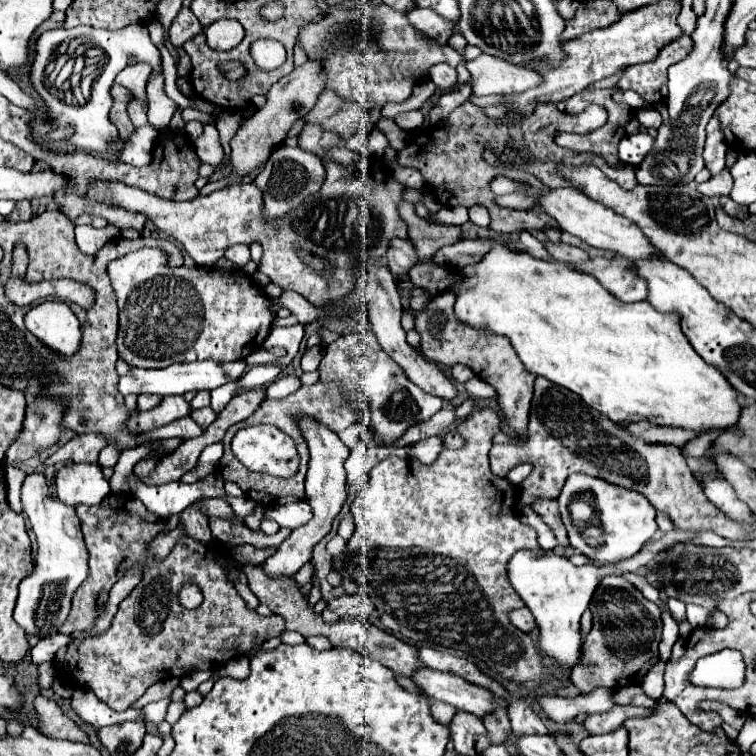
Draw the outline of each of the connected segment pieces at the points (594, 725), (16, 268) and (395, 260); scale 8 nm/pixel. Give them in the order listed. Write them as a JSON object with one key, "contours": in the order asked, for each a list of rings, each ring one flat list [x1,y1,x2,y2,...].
{"contours":[[[617,705,609,713,585,715,583,727,587,729,589,735,605,735,605,733,611,733,613,729,617,729,625,721,625,717,637,717,637,715,645,715,645,713,647,713,647,709,641,709,641,707,621,707,621,705]],[[17,243,15,251,13,251,13,275,23,277,26,274,28,265,29,255,27,249,23,244]],[[395,237,393,241,389,241,385,257,391,271,409,271,417,263,417,247,411,239]]]}

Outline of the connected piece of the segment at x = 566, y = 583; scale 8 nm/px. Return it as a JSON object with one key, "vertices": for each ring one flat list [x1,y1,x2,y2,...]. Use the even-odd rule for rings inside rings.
{"vertices":[[519,549,515,551,515,555,509,559,507,569,509,569,509,581,513,585,513,589,517,591,517,595,525,601,525,605,531,609,531,613,535,615,537,627,539,627,539,649,543,651,543,655,553,657,559,665,563,667,573,667,579,661,579,653,581,653,581,637,579,637,579,619,585,613,585,609,589,607,593,589,597,587,599,579,605,575,619,575,623,571,637,571,641,567,641,559,639,555,619,563,619,565,605,565,605,567,577,567,569,561,569,557,559,555,555,549,539,549,539,553,535,553,533,549]]}

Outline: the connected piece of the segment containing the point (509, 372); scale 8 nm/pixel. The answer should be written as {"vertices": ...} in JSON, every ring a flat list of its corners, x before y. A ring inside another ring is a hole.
{"vertices":[[445,291,441,295,435,295,427,307,415,317,415,329,421,335,421,353,441,365,455,365,463,363,475,371,475,375,481,375,479,379,487,381,497,389,497,403,503,411,507,427,515,431,515,439,519,445,525,445,529,441,529,407,533,397,533,383,535,375,527,373,527,369,521,365,519,357,513,353,513,347,507,337,497,337,489,333,475,333,475,329,469,329,467,325,461,325,453,317,453,293]]}

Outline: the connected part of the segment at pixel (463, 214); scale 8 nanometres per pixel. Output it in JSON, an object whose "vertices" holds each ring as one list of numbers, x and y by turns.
{"vertices":[[464,206,447,207,439,209,437,213,429,215,429,223,445,223,445,225,463,225,467,219,469,209]]}

